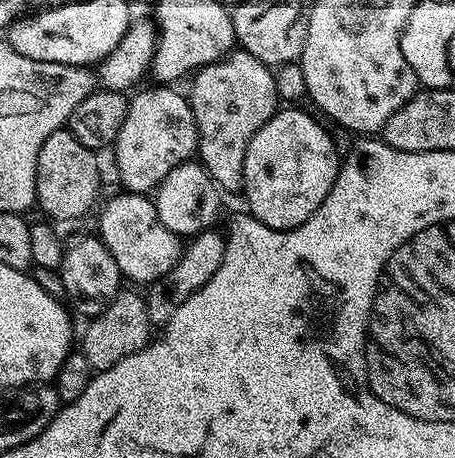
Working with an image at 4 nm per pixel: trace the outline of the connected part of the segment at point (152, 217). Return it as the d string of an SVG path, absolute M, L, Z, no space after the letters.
M122 193L115 195L103 207L99 215L98 238L102 239L105 249L113 253L117 269L124 280L150 285L157 282L181 257L185 243L178 235L170 232L161 223L154 202L143 193Z

